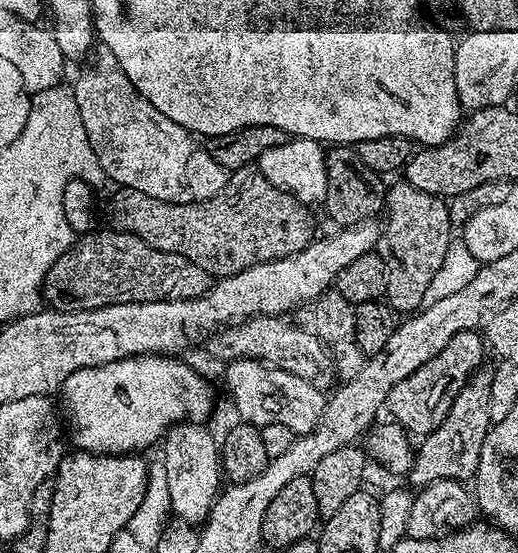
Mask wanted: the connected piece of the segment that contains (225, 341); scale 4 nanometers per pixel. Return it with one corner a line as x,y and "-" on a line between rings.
255,316
227,324
210,335
205,343
206,350
212,357
226,358
225,360
254,358
268,366
280,368
292,376
300,376
300,380
308,380
308,384
318,390
329,391
335,385
336,375
334,361
330,359
325,344
309,329
301,330
286,321
290,320
282,316

